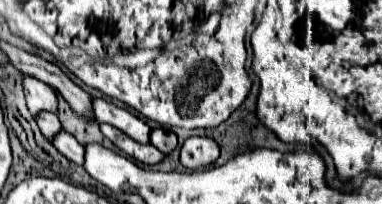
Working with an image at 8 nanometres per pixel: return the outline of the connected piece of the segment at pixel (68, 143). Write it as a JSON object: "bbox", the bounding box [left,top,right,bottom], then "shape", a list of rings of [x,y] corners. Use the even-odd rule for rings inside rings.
{"bbox":[52,129,84,165],"shape":[[[64,129],[54,135],[52,145],[54,145],[64,157],[68,157],[72,163],[82,165],[82,161],[84,161],[84,147],[82,147],[70,133],[66,133]]]}

